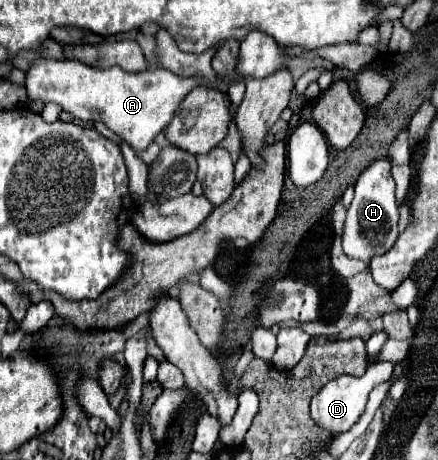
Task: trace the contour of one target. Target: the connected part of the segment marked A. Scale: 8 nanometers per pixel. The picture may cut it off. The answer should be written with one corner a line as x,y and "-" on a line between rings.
40,59
34,61
26,73
28,103
58,103
78,119
102,121
118,137
122,137
134,151
146,151
156,135
160,135
172,121
178,105
198,85
208,85
202,77
178,77
168,69
154,67
142,73
128,73
120,67
94,69
76,59

